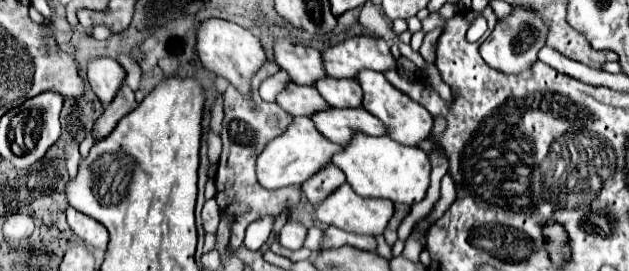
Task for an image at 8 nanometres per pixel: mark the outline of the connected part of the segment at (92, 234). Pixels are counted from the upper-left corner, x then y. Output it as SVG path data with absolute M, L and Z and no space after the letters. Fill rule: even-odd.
M67 207L67 223L73 229L73 233L83 239L87 245L93 245L97 249L105 249L107 241L109 241L109 233L105 229L105 225L101 225L99 221L75 211L73 207Z

